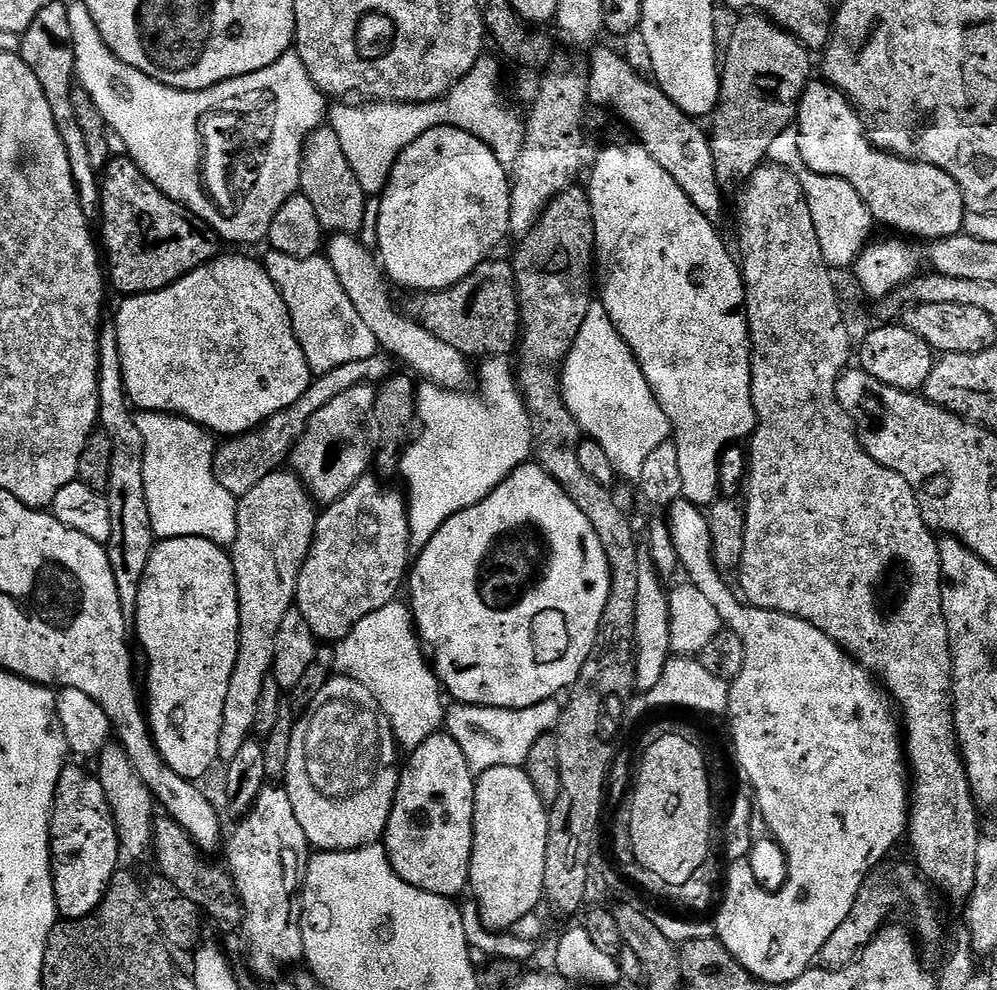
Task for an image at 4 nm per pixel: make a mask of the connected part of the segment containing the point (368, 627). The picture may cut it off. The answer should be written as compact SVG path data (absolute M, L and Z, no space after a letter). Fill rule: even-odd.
M393 602L362 618L358 626L335 645L335 671L366 686L391 720L397 745L405 751L416 749L446 722L446 703L439 676L427 658L415 629L409 605Z

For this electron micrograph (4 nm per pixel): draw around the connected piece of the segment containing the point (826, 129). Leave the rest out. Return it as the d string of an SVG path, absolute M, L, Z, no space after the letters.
M826 82L819 83L809 83L796 110L794 127L804 165L812 172L850 182L862 202L866 202L873 221L893 228L896 231L893 233L901 237L935 242L961 235L966 209L962 190L954 178L929 164L902 160L875 148L867 138L864 123L855 114L828 116L828 112L849 111L850 105L836 88Z

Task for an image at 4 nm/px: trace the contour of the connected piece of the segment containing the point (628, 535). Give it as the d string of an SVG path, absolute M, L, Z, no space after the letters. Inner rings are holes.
M573 186L558 194L548 208L540 216L528 235L519 241L516 253L510 256L510 263L516 275L516 298L520 302L520 343L518 357L521 368L518 368L518 387L524 397L524 407L532 420L534 437L534 460L541 468L570 494L570 498L586 514L590 526L594 526L594 534L598 534L598 542L602 542L602 550L606 550L606 558L612 575L610 598L606 602L606 610L600 619L600 629L596 635L598 648L626 648L628 642L635 642L635 607L638 593L637 543L638 537L632 529L630 521L624 517L620 504L611 495L609 489L603 488L578 463L578 446L582 433L574 414L564 401L564 393L560 387L561 365L570 354L578 334L582 330L582 322L586 322L586 314L590 314L590 306L594 303L594 257L596 254L596 231L594 218L587 191L583 187Z

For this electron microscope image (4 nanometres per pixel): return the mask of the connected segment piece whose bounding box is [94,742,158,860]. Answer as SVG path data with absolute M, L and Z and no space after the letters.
M109 742L100 751L95 761L94 774L100 780L102 790L106 790L106 802L112 811L116 823L116 833L120 839L120 846L125 857L132 860L144 860L153 855L154 847L152 835L158 815L158 805L150 786L142 782L142 774L134 770L134 762L130 762L130 754L118 742Z

